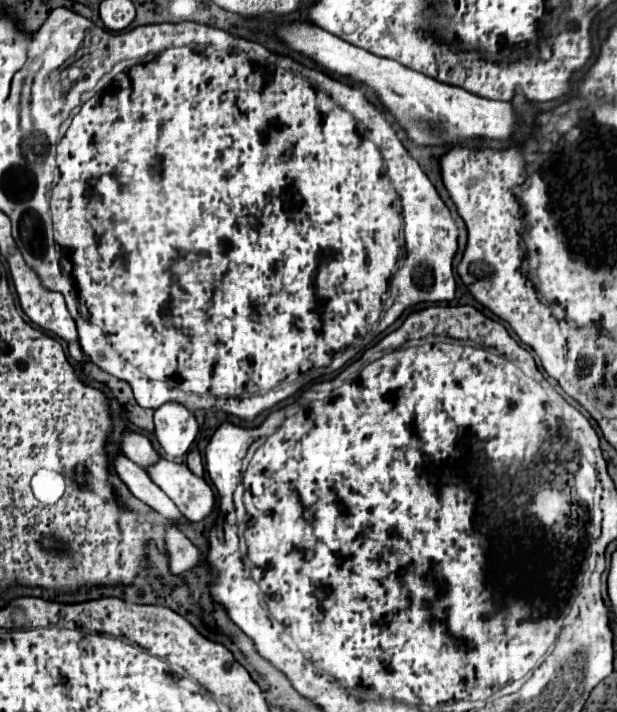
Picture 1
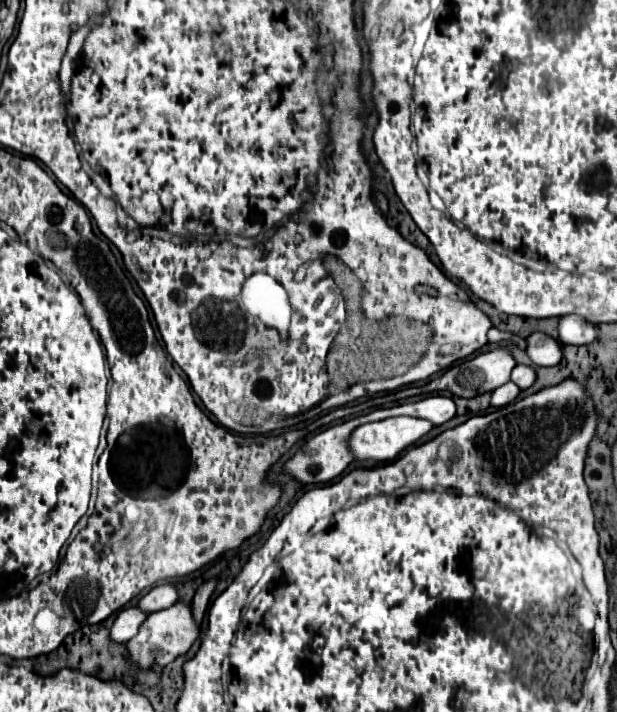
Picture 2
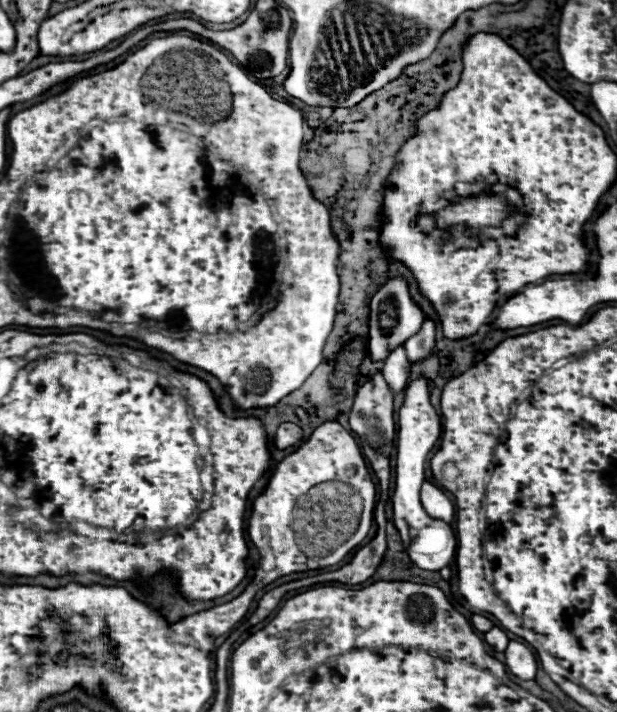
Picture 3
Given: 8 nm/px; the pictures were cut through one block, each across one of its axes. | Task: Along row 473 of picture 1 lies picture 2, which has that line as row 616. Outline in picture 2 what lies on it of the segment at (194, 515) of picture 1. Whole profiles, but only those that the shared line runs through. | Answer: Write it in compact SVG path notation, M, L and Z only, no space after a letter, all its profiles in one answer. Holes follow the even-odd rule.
M176 602L174 606L166 608L166 610L158 610L152 612L144 624L140 626L138 634L126 642L126 650L128 650L128 658L132 660L132 664L136 664L138 670L152 670L154 664L160 664L162 668L168 666L170 662L174 662L178 656L184 656L190 646L194 644L194 640L198 638L198 626L192 618L192 610L188 604Z

